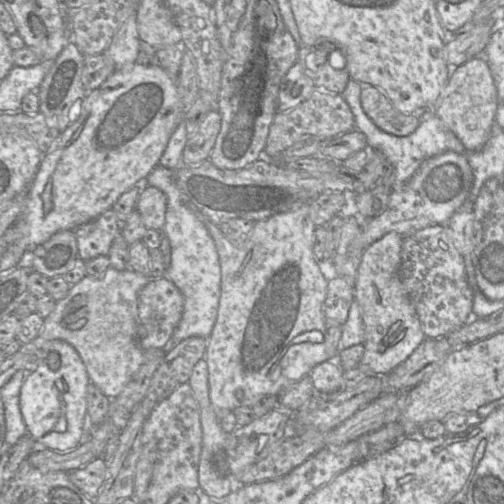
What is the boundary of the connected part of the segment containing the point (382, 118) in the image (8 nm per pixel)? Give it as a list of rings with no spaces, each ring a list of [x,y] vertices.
[[[373,85],[362,87],[360,99],[367,116],[378,128],[389,134],[408,136],[420,124],[417,114],[404,114],[398,111],[385,93]]]

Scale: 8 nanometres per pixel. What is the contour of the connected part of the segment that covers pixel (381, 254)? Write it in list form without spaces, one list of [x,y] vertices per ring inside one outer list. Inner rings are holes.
[[[388,232],[368,246],[354,280],[354,299],[360,306],[365,327],[364,353],[357,367],[368,375],[389,374],[426,339],[399,275],[403,238],[397,232]]]

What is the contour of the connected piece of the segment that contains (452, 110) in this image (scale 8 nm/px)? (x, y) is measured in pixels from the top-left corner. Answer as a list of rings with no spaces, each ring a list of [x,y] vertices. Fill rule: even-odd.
[[[478,56],[455,69],[432,110],[467,151],[477,151],[484,147],[490,137],[499,103],[489,64],[483,56]]]

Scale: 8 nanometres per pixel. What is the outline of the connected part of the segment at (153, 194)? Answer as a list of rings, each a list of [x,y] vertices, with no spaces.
[[[139,184],[141,188],[137,200],[136,210],[141,214],[147,229],[161,231],[165,224],[167,197],[160,189]]]

